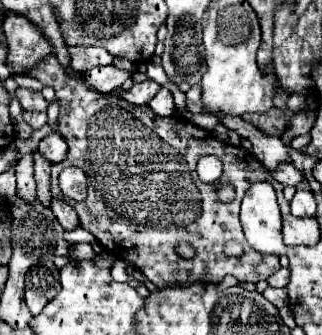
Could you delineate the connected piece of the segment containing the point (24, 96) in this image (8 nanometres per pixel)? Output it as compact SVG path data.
M18 88L16 90L16 98L18 98L22 110L38 110L38 112L46 112L48 110L48 102L44 100L42 92L28 90L28 88Z

